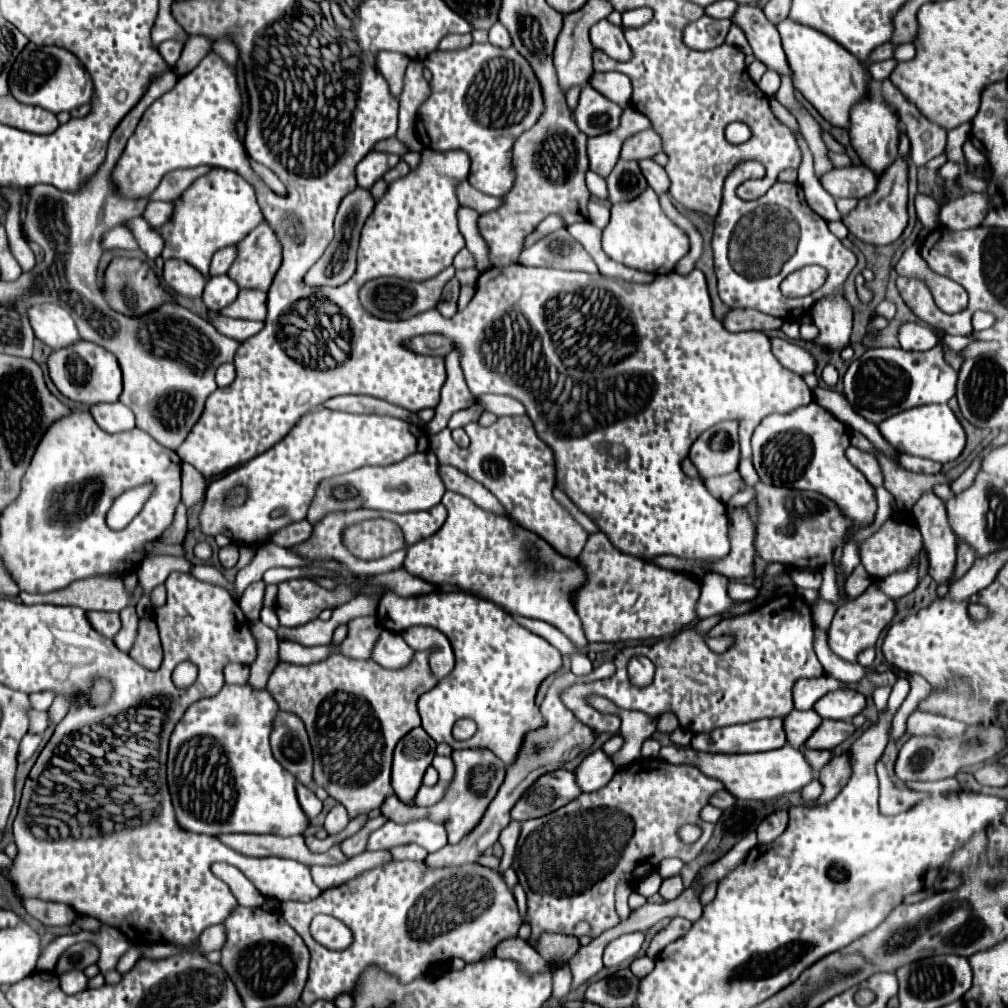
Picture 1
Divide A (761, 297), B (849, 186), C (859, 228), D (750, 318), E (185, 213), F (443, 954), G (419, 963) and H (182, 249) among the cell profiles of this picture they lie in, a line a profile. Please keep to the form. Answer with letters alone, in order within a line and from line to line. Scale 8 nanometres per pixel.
A
B
C
D
E H
F G

